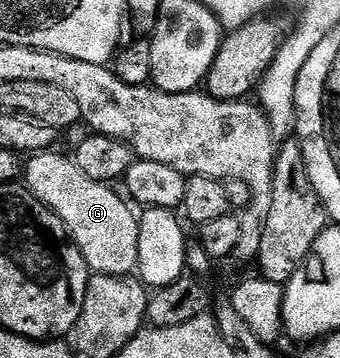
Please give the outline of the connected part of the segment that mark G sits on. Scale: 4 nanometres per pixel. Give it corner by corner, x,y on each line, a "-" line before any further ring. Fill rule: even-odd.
58,150
33,153
24,164
24,184
41,204
48,206
58,215
60,222
64,222
70,239
80,250
91,273
100,276
129,276
137,269
139,217
136,212
134,216
135,209
125,199
122,201
110,184
101,184
88,178
88,174
84,174
84,170
80,170
80,166
76,166
69,155
61,156

